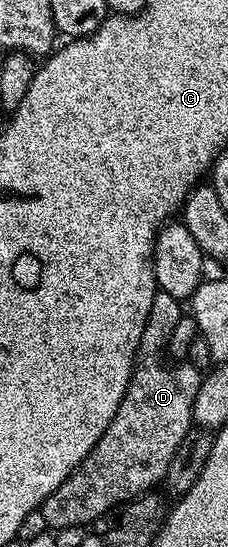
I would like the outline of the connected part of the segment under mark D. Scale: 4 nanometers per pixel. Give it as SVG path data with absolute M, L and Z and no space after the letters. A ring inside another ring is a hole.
M157 291L154 298L154 306L150 306L150 318L146 318L146 326L142 330L142 342L136 351L136 367L132 370L132 377L128 383L126 394L110 422L106 426L106 434L98 438L94 450L86 454L84 461L72 471L50 494L44 499L42 511L49 529L59 530L70 526L92 526L95 525L99 516L104 516L114 508L120 507L151 493L155 484L159 485L168 473L170 462L182 446L186 434L194 426L192 411L194 410L194 398L198 398L198 386L202 379L201 369L187 362L177 363L176 368L168 368L169 361L166 359L168 336L178 326L182 315L181 301L175 300L170 294Z

